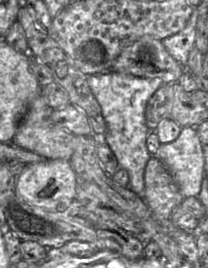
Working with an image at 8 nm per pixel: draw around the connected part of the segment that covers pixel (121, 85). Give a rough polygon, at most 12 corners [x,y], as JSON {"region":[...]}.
{"region":[[111,71],[88,75],[106,143],[144,199],[154,156],[145,111],[165,83]]}

